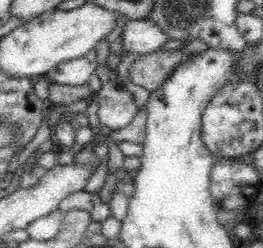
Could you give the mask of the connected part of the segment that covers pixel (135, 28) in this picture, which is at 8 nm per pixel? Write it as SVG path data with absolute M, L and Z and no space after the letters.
M143 19L128 21L120 36L123 50L139 55L157 51L157 48L168 41L159 26Z

